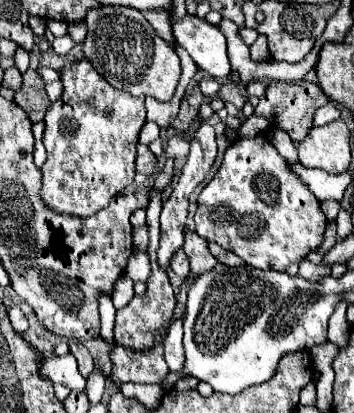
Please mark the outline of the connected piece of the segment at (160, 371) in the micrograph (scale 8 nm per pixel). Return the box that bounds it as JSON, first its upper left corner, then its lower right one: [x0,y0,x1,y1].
[111,346,169,386]

